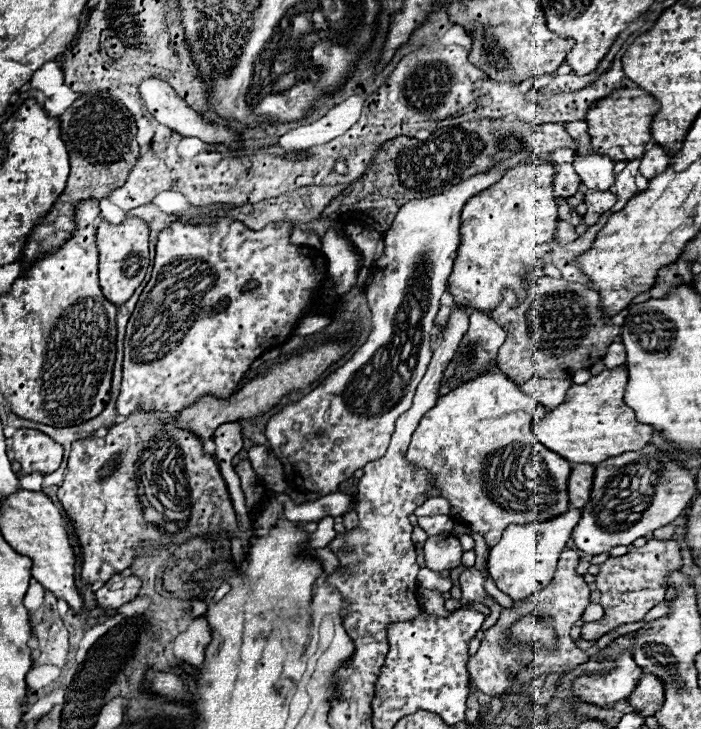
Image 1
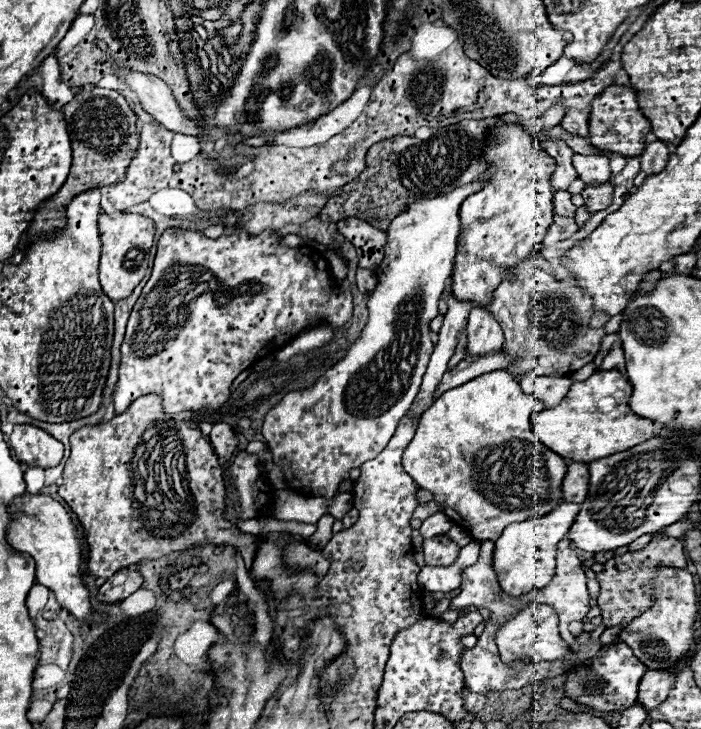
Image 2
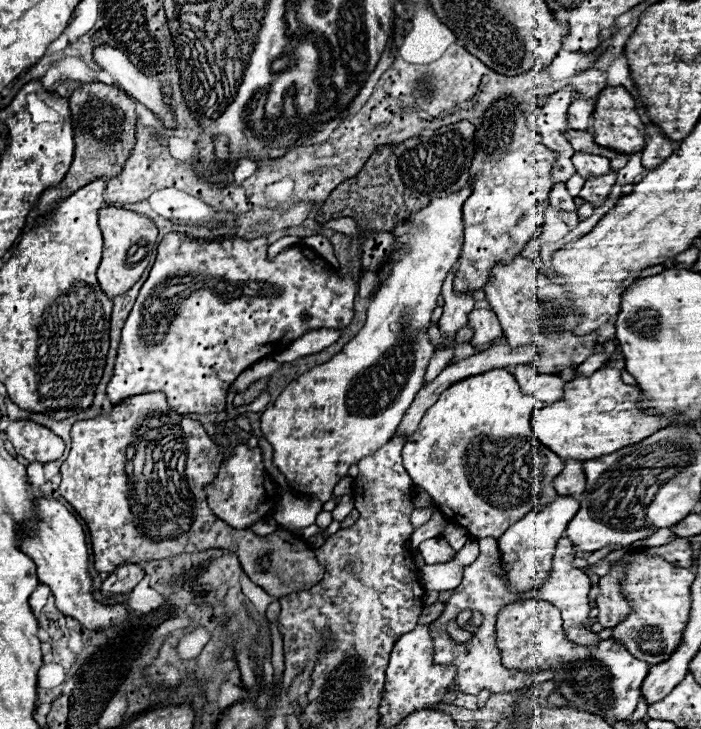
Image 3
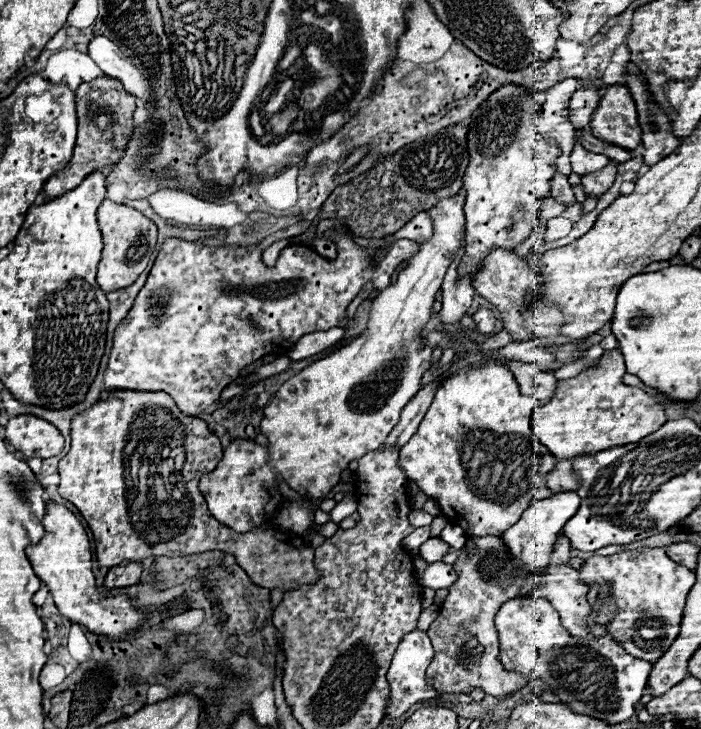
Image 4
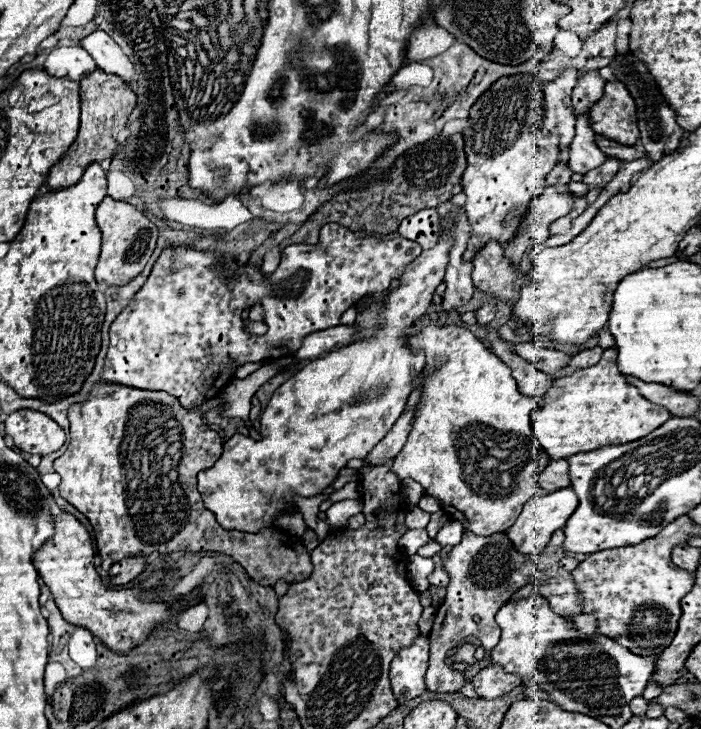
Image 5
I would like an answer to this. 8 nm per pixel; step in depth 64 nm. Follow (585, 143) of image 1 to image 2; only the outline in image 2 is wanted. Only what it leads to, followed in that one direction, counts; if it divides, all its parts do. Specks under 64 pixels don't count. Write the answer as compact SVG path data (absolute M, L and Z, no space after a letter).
M568 110L568 114L562 120L562 128L576 136L588 136L588 116L590 114L584 110Z

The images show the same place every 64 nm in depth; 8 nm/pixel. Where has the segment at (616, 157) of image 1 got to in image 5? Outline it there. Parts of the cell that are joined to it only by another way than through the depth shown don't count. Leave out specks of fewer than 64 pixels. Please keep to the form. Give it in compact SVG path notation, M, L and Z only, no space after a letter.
M618 80L606 82L604 96L590 108L590 120L592 128L608 140L634 146L640 138L636 126L636 104Z

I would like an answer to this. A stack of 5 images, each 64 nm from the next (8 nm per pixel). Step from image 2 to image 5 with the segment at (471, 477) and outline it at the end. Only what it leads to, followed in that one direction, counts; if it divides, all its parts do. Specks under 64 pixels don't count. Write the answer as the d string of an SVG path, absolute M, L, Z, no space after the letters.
M426 326L422 332L408 336L408 348L412 352L426 352L426 366L414 376L414 388L420 388L420 400L416 406L416 418L404 448L392 462L392 472L404 478L420 482L424 494L440 500L444 512L460 520L466 530L478 536L490 536L494 532L508 530L524 508L524 502L532 496L546 494L538 484L538 474L550 456L532 436L530 414L536 408L536 400L522 396L516 388L516 380L510 368L498 360L470 330L462 326Z

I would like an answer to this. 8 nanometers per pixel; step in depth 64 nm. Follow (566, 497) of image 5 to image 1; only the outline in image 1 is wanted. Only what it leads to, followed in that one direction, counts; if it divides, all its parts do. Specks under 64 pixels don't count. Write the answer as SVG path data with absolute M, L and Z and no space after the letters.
M570 506L568 512L552 520L538 520L532 524L510 524L502 534L502 540L492 546L488 558L488 572L494 578L496 586L506 592L512 600L524 600L526 596L532 596L538 590L546 588L554 576L558 556L570 540L570 534L578 520L580 510Z

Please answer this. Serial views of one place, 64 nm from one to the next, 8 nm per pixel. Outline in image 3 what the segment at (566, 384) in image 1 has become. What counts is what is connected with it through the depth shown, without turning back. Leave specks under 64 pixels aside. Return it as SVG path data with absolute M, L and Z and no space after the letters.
M520 364L520 366L514 366L514 376L524 394L536 396L538 400L542 400L546 404L552 404L552 402L560 400L560 396L562 396L564 380L558 378L556 374L540 374L540 372L536 372L534 366Z

